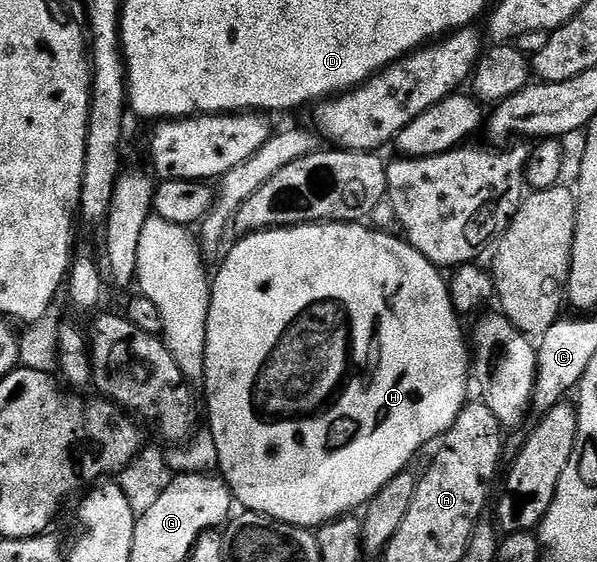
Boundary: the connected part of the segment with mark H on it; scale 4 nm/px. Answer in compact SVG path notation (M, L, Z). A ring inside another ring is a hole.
M306 222L299 226L278 226L255 230L241 236L241 239L229 250L229 255L221 262L217 274L212 275L209 287L209 311L207 312L207 334L205 344L205 398L209 401L209 422L207 428L215 436L215 448L217 449L217 464L220 477L225 479L229 493L233 495L236 505L254 514L264 514L266 518L274 518L276 522L286 522L292 526L304 526L316 528L335 518L351 512L355 506L364 507L376 496L382 486L394 475L400 473L404 466L425 445L428 447L434 440L440 438L443 432L454 423L455 416L464 408L467 395L465 385L471 382L471 350L467 345L467 334L461 331L461 322L457 310L453 307L452 296L449 292L449 282L441 279L442 271L429 262L414 248L409 245L404 237L385 233L383 230L375 230L368 224L357 222Z

